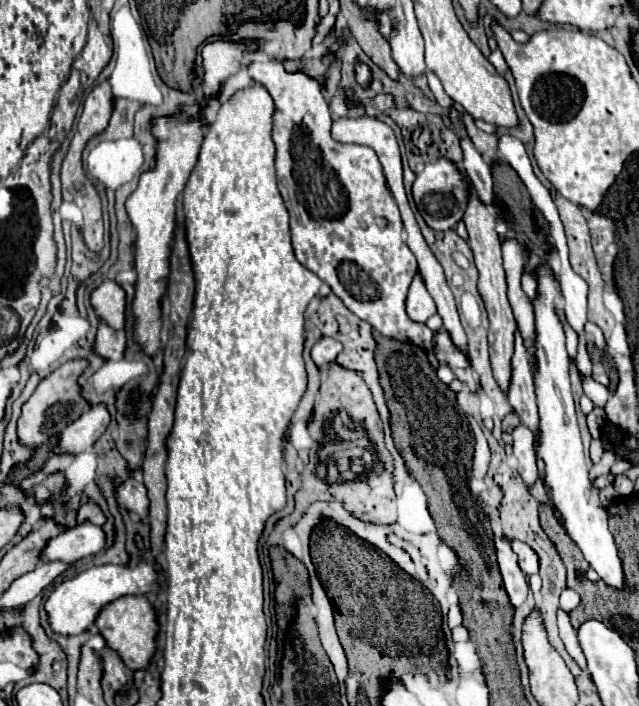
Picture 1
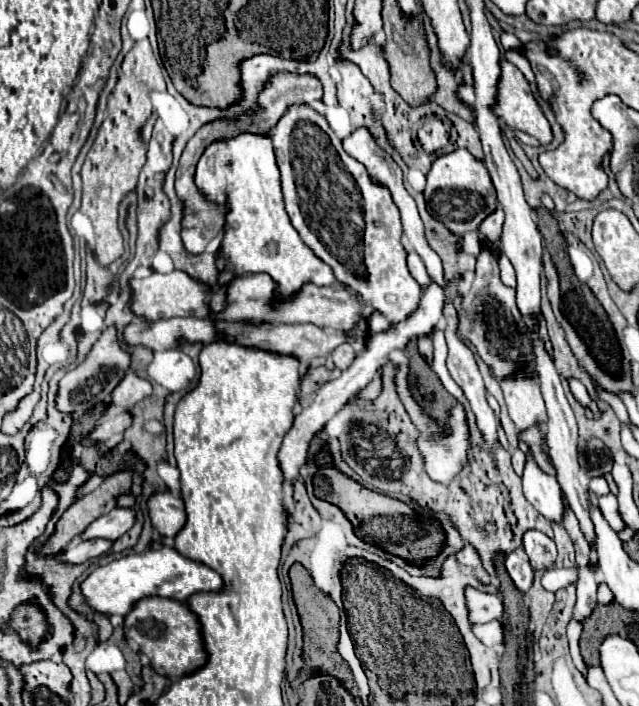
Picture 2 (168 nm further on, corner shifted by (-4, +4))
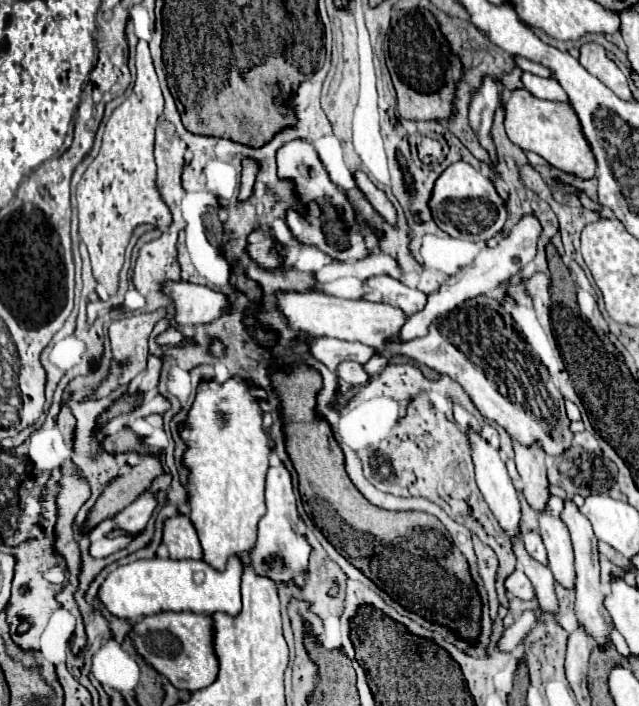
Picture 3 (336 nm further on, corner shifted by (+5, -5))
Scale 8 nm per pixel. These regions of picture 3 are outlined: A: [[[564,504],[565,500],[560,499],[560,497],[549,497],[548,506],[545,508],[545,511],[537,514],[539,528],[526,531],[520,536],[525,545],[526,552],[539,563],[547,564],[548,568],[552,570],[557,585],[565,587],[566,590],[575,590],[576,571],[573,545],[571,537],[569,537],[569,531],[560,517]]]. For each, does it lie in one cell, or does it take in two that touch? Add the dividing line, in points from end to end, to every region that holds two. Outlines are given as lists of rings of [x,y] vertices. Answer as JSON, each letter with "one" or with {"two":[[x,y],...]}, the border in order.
{"A":{"two":[[538,529],[546,552],[547,563]]}}

